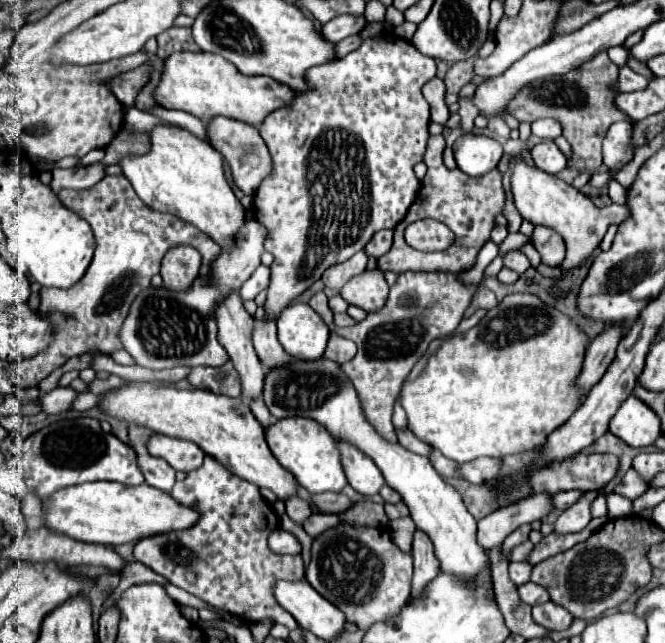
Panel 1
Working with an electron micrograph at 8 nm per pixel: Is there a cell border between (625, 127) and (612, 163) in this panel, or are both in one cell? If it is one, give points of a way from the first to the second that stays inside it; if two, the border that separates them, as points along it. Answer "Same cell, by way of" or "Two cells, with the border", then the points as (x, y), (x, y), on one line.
Same cell, by way of (613, 144)

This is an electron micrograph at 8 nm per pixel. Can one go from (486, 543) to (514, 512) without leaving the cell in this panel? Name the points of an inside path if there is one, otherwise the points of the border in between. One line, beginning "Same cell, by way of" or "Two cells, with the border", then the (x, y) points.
Same cell, by way of (501, 527)

